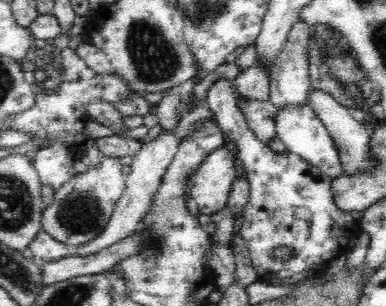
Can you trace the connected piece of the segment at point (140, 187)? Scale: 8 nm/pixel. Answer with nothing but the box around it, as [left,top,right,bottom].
[71,129,179,256]

